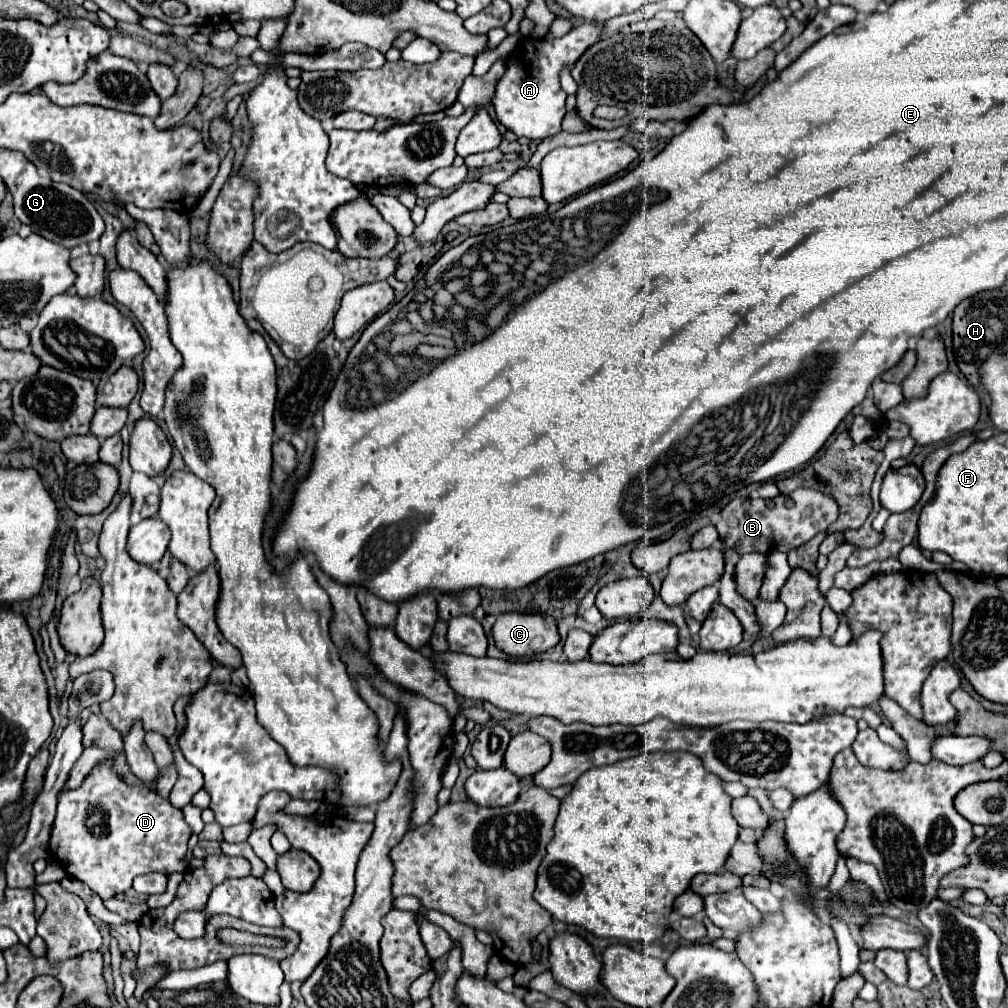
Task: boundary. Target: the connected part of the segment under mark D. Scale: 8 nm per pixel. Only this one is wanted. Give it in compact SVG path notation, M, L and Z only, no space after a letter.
M106 763L106 767L96 767L82 787L60 795L50 855L68 875L86 883L106 901L126 893L138 875L184 871L188 839L190 827L180 809L174 809L156 791L128 787Z

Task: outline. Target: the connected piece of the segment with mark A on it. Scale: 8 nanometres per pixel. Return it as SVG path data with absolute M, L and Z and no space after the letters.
M584 23L554 41L524 39L514 51L514 57L518 59L508 59L508 69L498 81L496 93L492 97L498 121L518 137L540 141L558 135L566 115L566 93L560 89L558 75L564 65L572 67L592 43L600 41L600 29L600 25Z

